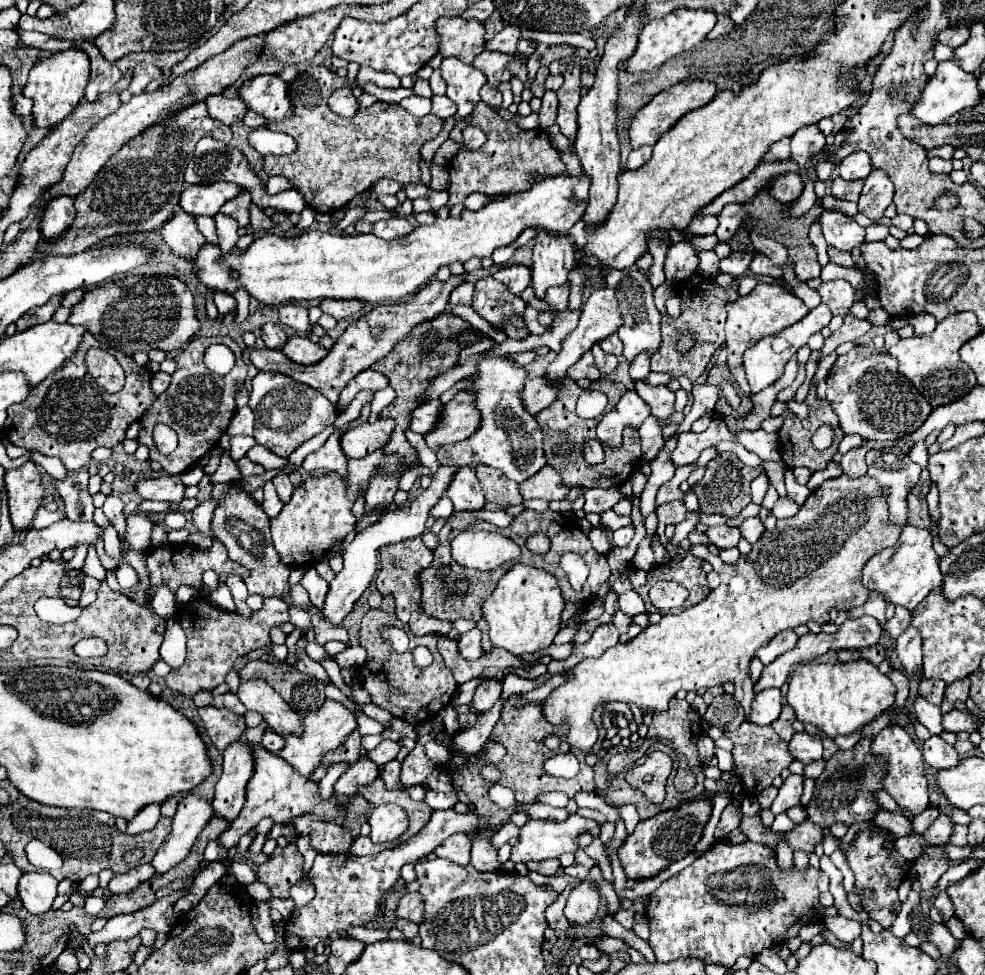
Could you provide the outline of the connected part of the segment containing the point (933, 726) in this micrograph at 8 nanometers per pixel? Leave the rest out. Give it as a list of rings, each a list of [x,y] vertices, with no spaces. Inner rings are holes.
[[[915,697],[913,709],[915,709],[917,719],[919,719],[933,735],[939,735],[939,733],[943,731],[943,727],[941,727],[941,717],[943,717],[943,713],[941,713],[939,707],[931,705],[931,703],[929,703],[927,699],[923,699],[923,697]]]

